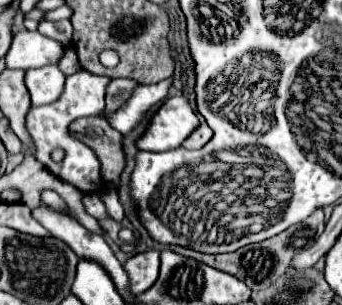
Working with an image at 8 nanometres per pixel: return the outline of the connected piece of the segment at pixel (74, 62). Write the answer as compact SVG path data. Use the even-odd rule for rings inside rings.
M67 46L67 48L65 48L65 56L63 56L63 62L59 62L59 70L61 70L65 76L77 74L77 70L83 70L83 66L81 66L79 60L77 60L77 54L75 54L75 48L73 48L73 46Z

